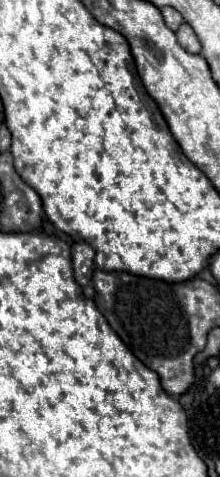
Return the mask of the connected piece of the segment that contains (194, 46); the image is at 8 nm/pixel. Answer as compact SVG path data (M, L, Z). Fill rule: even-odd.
M183 23L183 25L177 29L177 41L179 41L179 45L181 45L185 51L189 51L189 53L199 53L199 51L201 51L199 39L197 39L195 31L193 31L187 23Z

